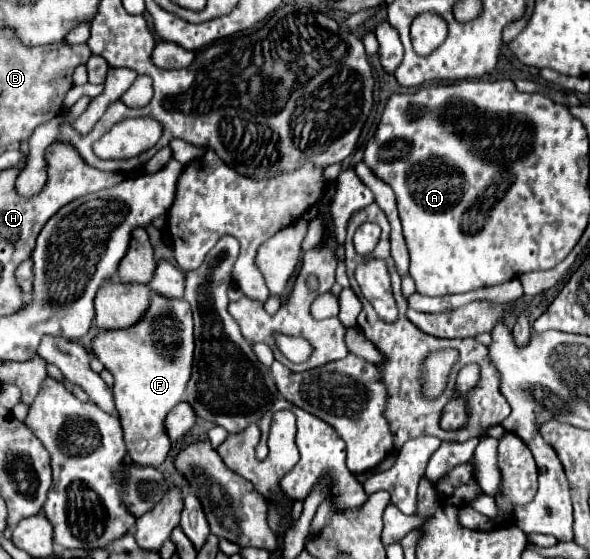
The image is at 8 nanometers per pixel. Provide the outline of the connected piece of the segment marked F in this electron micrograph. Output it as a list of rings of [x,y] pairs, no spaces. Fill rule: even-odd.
[[[153,295],[153,305],[137,327],[103,331],[93,339],[91,349],[115,377],[113,395],[131,459],[141,465],[159,467],[171,449],[165,417],[183,401],[185,387],[191,379],[195,349],[191,305],[187,301],[165,301]]]

